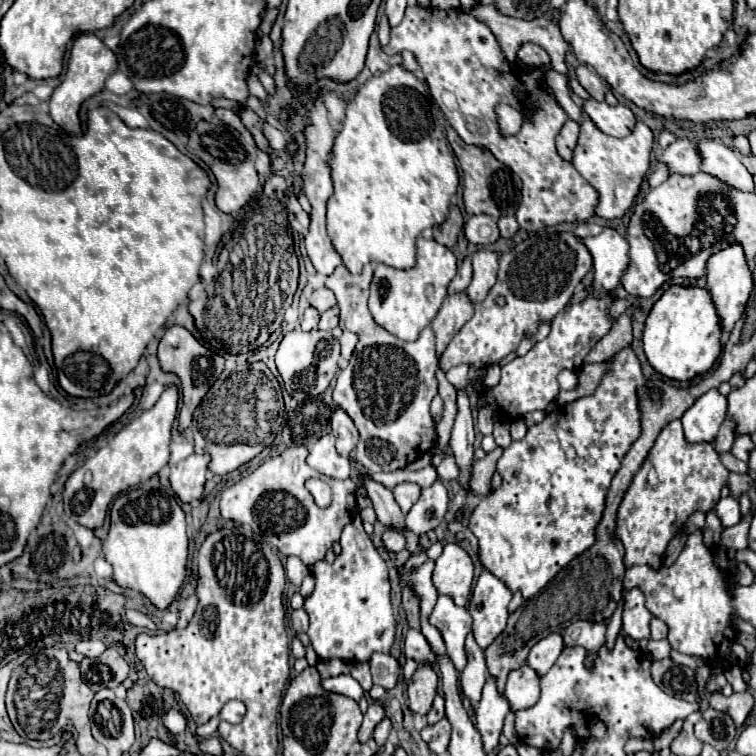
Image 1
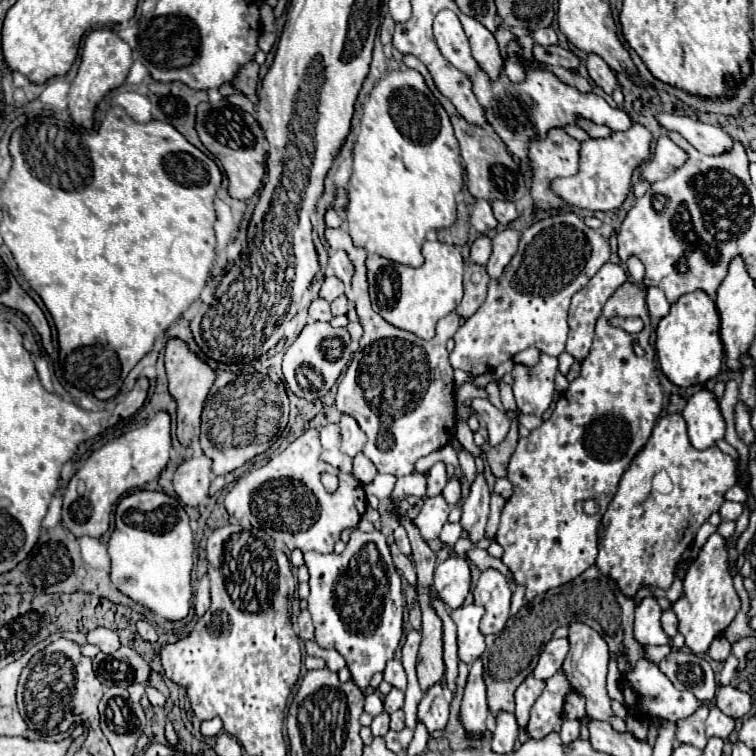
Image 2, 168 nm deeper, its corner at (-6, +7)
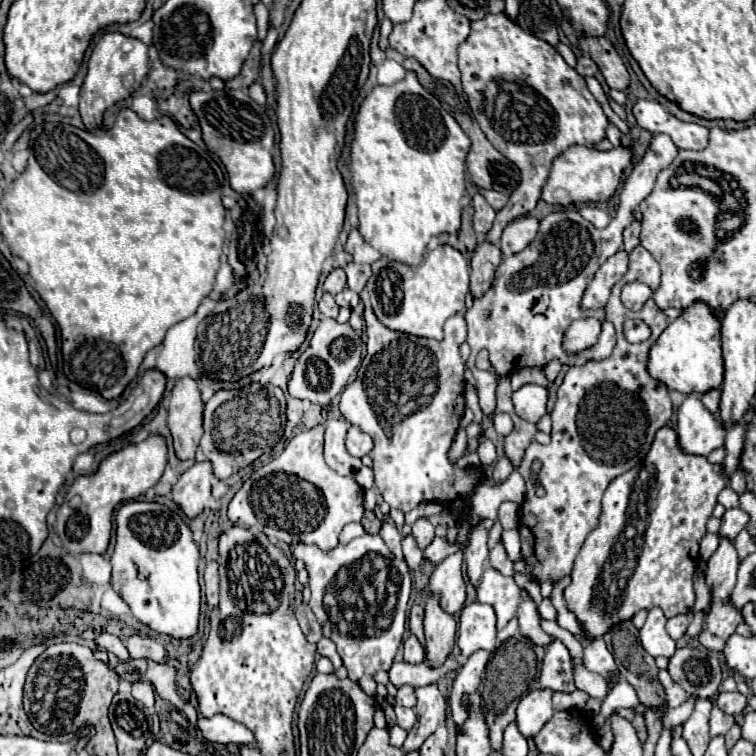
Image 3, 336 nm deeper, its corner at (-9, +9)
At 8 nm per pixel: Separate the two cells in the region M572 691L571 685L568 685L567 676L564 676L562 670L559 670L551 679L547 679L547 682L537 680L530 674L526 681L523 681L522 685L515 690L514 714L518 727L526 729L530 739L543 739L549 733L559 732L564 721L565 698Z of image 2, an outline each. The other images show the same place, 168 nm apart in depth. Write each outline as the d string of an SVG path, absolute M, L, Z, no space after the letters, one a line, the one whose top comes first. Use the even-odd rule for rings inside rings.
M559 670L554 677L547 679L541 696L535 700L526 727L530 739L543 739L549 733L559 732L564 721L564 704L567 695L572 693L564 671Z
M530 674L526 678L526 681L523 681L522 685L519 685L519 688L515 690L514 714L518 727L521 727L521 729L526 729L530 719L531 709L535 700L541 696L545 686L546 681L537 680L534 675Z

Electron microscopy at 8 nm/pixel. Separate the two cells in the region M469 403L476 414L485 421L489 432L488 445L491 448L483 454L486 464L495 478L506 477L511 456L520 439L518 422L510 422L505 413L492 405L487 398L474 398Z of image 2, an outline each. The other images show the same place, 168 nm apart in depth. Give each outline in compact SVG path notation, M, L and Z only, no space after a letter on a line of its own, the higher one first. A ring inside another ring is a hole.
M474 398L469 403L476 414L487 425L486 428L489 432L488 445L490 447L497 446L498 443L501 443L505 439L507 433L509 433L511 426L510 420L505 417L503 411L492 405L491 401L487 398Z
M515 420L511 422L510 431L505 436L505 439L498 443L497 446L492 446L483 454L486 464L491 468L490 470L495 478L503 478L507 475L511 456L513 456L520 439L517 427L518 422Z

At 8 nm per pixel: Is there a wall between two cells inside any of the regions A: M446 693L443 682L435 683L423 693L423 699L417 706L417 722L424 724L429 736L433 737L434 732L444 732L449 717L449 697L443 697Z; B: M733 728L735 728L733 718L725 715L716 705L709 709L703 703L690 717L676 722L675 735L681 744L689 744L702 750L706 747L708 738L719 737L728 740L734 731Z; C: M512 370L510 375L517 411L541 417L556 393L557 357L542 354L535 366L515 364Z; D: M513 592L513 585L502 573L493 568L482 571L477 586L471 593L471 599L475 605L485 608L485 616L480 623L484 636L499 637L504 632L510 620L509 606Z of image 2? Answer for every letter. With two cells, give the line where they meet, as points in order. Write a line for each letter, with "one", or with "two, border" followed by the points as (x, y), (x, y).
A: one
B: two, border (710, 709), (705, 719), (705, 734), (708, 737)
C: one
D: one

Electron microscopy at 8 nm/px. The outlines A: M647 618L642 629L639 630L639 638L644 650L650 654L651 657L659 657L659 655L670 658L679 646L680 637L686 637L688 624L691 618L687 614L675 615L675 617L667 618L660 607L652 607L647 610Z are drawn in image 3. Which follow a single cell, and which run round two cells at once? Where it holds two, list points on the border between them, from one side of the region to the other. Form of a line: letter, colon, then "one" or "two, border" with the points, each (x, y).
A: two, border (667, 618), (664, 625), (666, 632), (677, 641)

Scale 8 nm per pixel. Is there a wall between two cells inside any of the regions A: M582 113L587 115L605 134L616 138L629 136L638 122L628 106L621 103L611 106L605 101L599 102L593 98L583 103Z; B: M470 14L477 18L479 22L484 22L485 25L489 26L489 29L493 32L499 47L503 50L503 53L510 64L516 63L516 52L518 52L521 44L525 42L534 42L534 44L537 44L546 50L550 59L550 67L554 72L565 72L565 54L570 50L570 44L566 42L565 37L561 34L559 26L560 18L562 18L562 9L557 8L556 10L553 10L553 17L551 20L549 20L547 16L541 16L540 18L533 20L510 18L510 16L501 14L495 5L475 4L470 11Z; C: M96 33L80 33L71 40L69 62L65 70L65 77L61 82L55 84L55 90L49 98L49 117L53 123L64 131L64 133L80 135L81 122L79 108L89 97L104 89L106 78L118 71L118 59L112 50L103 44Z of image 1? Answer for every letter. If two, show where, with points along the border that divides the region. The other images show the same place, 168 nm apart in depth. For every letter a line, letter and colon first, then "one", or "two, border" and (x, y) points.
A: one
B: one
C: one

